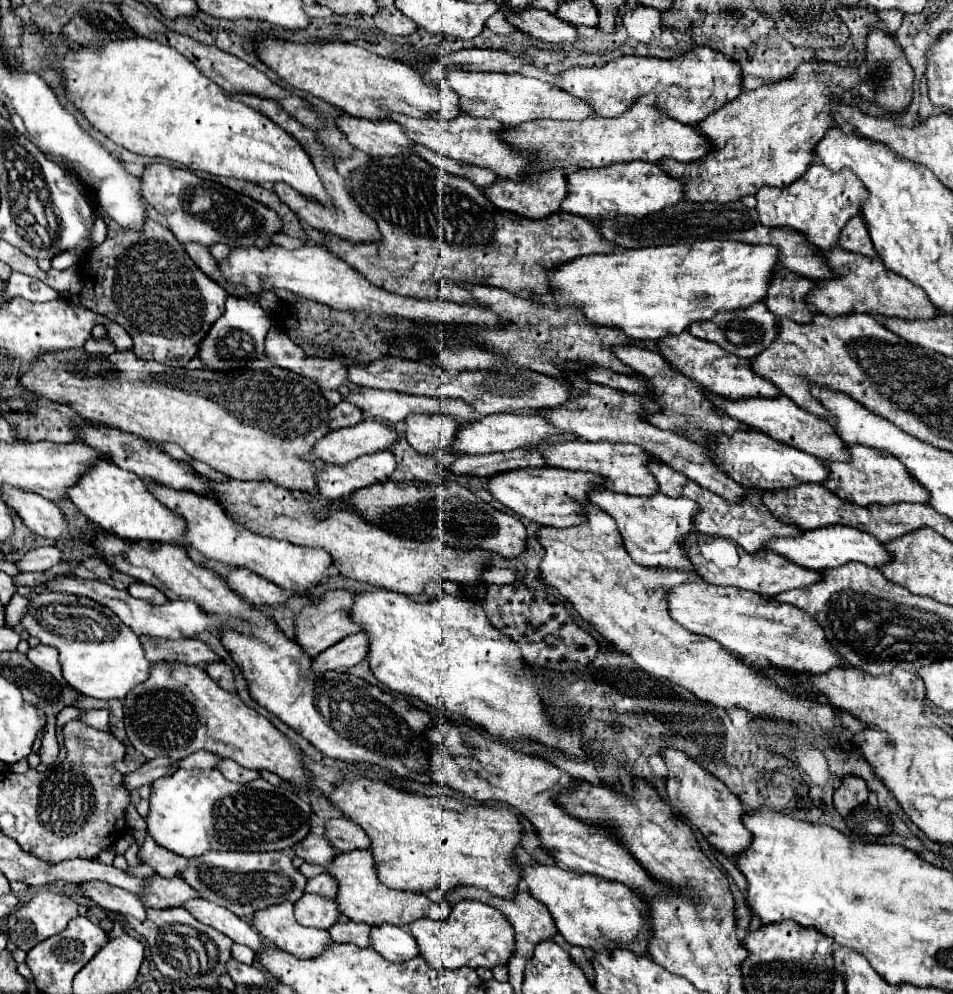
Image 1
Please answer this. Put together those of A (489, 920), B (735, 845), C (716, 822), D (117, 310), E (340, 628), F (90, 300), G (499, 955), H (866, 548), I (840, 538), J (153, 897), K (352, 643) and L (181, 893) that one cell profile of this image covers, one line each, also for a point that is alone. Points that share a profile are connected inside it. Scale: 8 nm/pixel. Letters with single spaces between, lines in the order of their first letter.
A G
B C
D F
E
H I
J L
K

